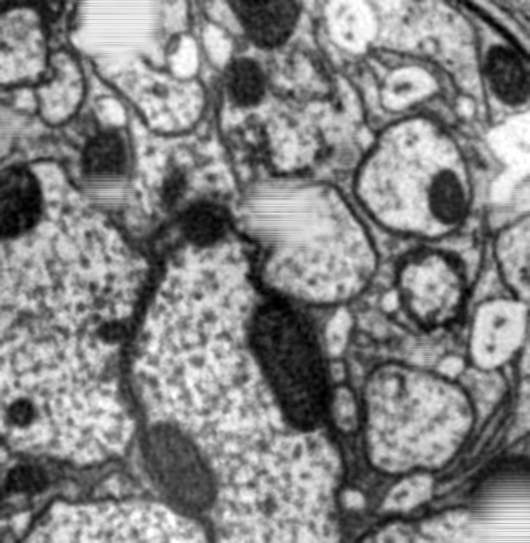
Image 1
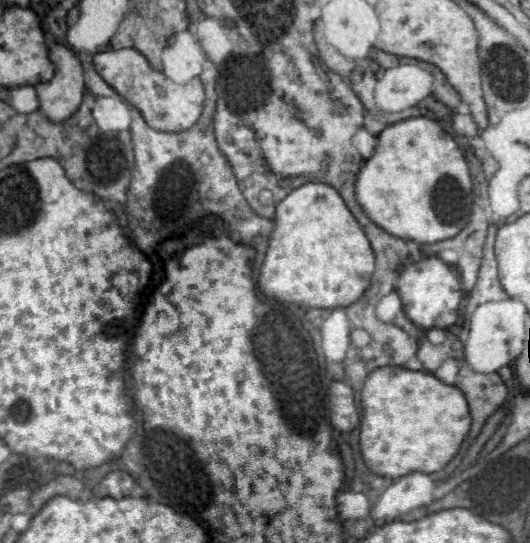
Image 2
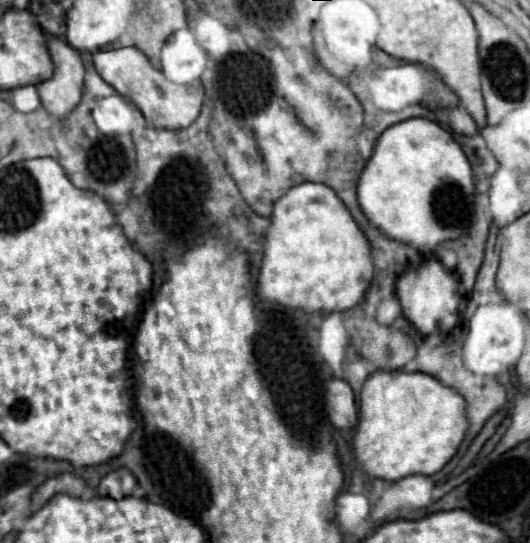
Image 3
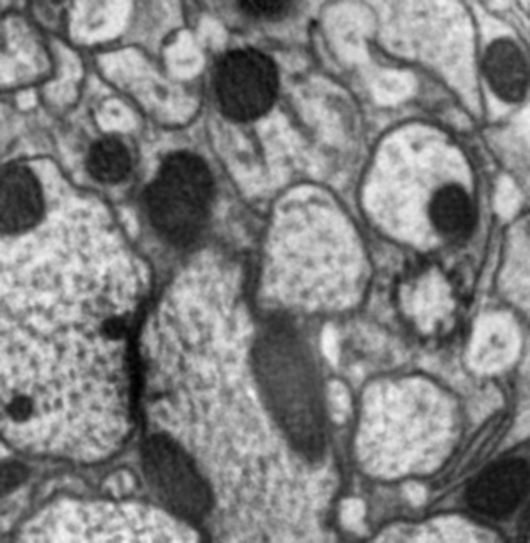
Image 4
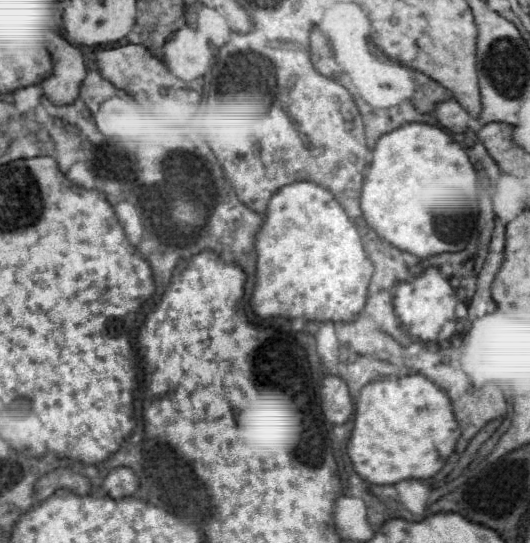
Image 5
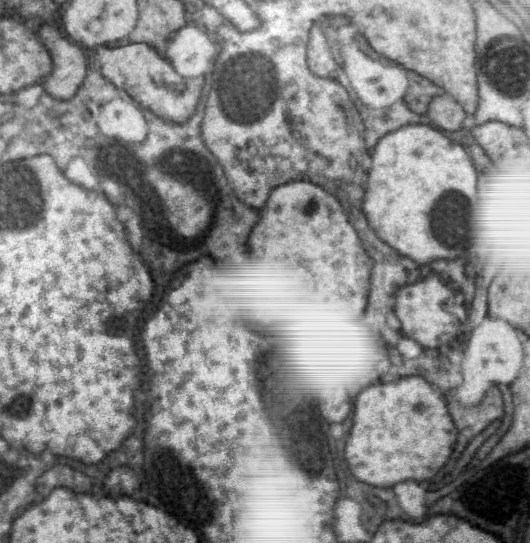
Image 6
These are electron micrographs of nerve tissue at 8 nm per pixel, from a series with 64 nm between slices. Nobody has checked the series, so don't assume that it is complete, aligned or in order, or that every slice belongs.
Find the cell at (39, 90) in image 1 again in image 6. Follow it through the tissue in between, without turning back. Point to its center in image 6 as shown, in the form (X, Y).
(68, 60)

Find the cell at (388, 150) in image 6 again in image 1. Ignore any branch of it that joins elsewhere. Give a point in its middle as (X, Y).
(415, 183)

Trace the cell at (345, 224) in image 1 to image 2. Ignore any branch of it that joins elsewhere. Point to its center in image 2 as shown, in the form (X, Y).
(318, 257)

